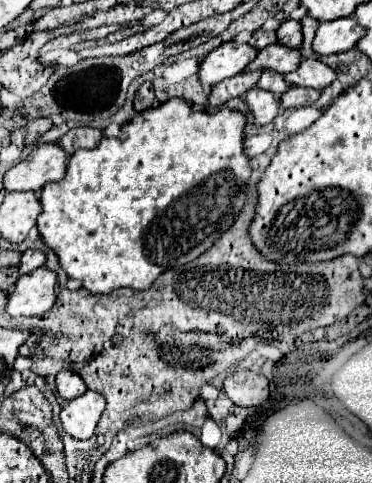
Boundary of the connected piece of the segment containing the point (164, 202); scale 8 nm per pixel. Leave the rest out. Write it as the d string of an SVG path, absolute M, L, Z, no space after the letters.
M173 98L169 102L157 104L141 114L135 114L125 126L121 126L119 136L115 138L103 138L97 148L93 150L77 150L65 164L65 178L59 182L51 182L41 190L39 202L43 212L37 218L37 230L41 240L57 254L61 268L67 272L69 278L77 278L83 282L83 288L91 294L107 294L115 288L129 286L137 290L147 290L159 274L173 266L183 266L187 262L193 262L197 256L201 256L211 244L233 224L235 216L241 212L245 200L247 200L247 182L251 176L249 158L243 152L243 128L245 128L245 116L241 112L221 108L215 114L195 110L191 104L183 102L181 98Z

